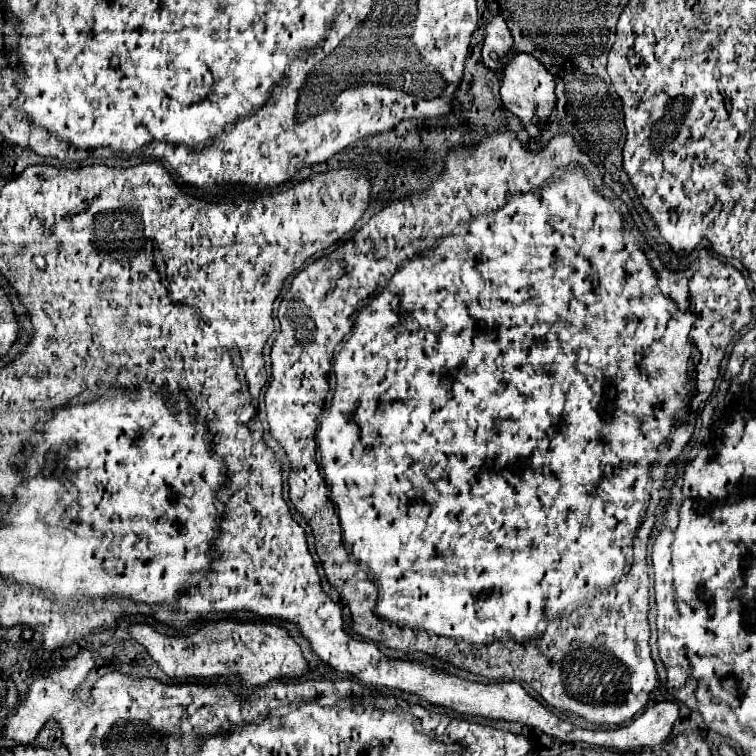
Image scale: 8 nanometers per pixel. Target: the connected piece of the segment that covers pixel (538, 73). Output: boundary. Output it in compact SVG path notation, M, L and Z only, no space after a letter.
M515 54L503 70L501 100L503 100L503 106L521 120L521 124L525 126L529 136L533 140L537 140L541 134L539 128L547 126L551 122L549 118L555 110L555 106L553 106L555 104L555 80L547 72L547 68L531 54Z

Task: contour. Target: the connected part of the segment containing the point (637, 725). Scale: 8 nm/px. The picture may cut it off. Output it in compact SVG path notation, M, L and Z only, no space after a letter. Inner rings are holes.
M657 702L645 708L631 724L613 730L583 730L583 742L591 746L607 746L621 752L643 746L657 746L671 734L679 716L675 702Z

